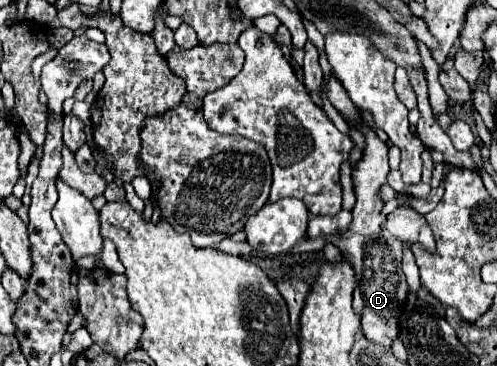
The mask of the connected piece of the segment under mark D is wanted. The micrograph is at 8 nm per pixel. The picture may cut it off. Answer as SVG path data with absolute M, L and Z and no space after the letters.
M331 75L325 81L325 95L331 101L331 105L339 111L339 115L349 125L355 125L365 135L363 157L353 167L353 175L351 175L353 185L355 185L355 197L357 197L357 203L351 209L351 215L353 215L351 225L341 235L339 233L331 235L329 241L335 243L345 257L349 257L349 261L355 269L357 285L355 285L355 293L353 293L353 309L357 313L361 313L363 335L373 343L391 347L391 341L397 339L397 335L399 335L397 319L401 315L401 307L407 297L407 281L401 271L401 255L403 255L401 241L397 241L397 237L393 237L385 229L385 215L381 215L381 209L383 209L381 187L387 183L389 147L375 135L375 131L371 127L363 125L361 111L353 105L353 101L349 101L349 95L345 93L345 89L341 89L341 81L337 81L337 77Z

